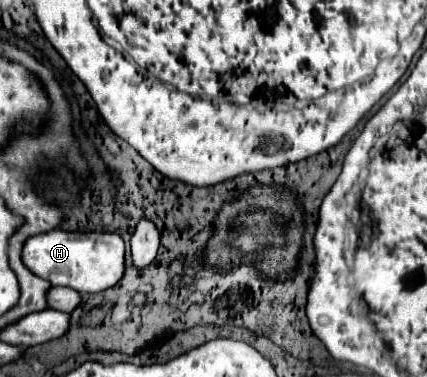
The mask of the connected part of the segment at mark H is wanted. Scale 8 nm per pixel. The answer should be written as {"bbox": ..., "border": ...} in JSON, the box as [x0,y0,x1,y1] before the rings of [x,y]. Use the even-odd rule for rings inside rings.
{"bbox":[23,230,125,292],"border":[[[51,230],[39,236],[31,236],[23,246],[25,266],[49,280],[53,286],[67,286],[77,292],[103,292],[113,288],[125,272],[125,242],[115,232],[69,232],[69,230]]]}

